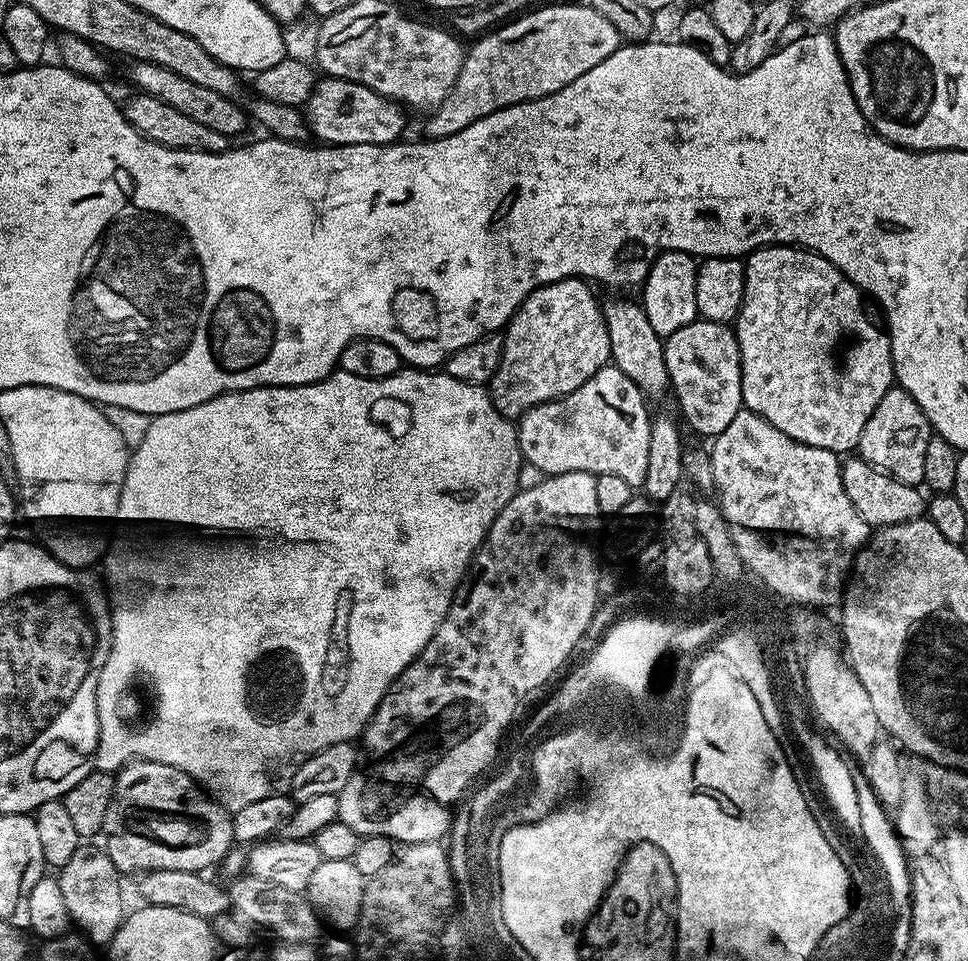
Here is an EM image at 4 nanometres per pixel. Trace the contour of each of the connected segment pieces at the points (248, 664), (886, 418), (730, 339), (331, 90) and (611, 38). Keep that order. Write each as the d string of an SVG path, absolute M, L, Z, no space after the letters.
M337 370L326 379L313 384L289 384L278 388L251 388L241 392L228 392L224 396L216 396L210 402L202 402L190 410L178 410L151 417L146 438L142 439L142 444L137 448L131 449L128 458L128 469L122 482L122 494L116 515L118 525L120 524L120 537L116 541L115 539L111 541L110 551L106 556L112 641L108 644L108 657L105 658L100 673L98 668L94 676L98 716L95 767L99 771L116 774L125 764L130 764L134 760L166 762L166 766L174 766L185 772L187 776L191 776L213 800L234 813L242 810L246 802L258 802L258 798L267 796L273 791L272 764L290 763L291 765L297 759L296 752L311 754L318 750L326 750L335 744L355 741L367 728L369 720L376 713L376 708L388 693L388 687L426 646L426 642L430 642L434 630L438 628L446 610L452 605L452 598L456 595L456 590L460 587L460 582L464 579L477 548L486 538L494 518L516 497L521 463L517 425L492 405L492 397L483 387L462 382L443 370L401 370L381 380L358 378L354 374Z
M898 386L882 394L882 402L874 406L874 414L866 418L858 445L858 454L867 464L888 473L898 482L923 485L926 446L934 438L932 426L916 402Z
M697 318L664 340L664 361L671 391L684 411L684 420L700 436L714 438L742 410L740 351L735 331L727 324Z
M324 78L315 85L309 96L306 105L306 119L309 129L313 133L316 132L321 136L321 141L327 145L335 146L338 144L394 144L401 139L400 136L404 132L404 112L397 101L392 100L388 96L378 94L374 90L370 90L366 86L362 86L358 82L350 82L349 80L338 80L335 78Z
M548 4L545 8L533 7L515 18L509 19L503 26L481 35L476 45L467 49L464 65L460 68L458 78L447 96L440 101L438 107L431 113L432 117L424 124L423 135L430 140L446 138L450 134L458 134L458 130L466 130L474 122L486 118L503 108L521 104L527 100L546 98L562 86L570 86L574 78L582 78L586 70L594 70L598 62L610 58L614 50L622 46L622 37L598 10L580 4Z

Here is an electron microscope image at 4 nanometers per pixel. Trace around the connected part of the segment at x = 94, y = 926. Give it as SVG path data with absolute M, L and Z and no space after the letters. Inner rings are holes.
M103 847L76 848L70 862L59 869L58 879L73 925L85 937L90 938L93 945L107 945L113 934L120 929L120 922L126 915L124 900L120 897L122 874L114 866L114 862L110 862L107 851Z

